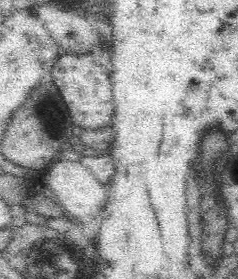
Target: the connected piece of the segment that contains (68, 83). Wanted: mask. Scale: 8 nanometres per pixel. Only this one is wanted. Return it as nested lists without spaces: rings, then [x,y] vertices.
[[[61,53],[61,57],[57,58],[51,69],[53,83],[66,103],[74,125],[88,130],[109,127],[115,107],[111,93],[112,85],[109,81],[110,70],[105,67],[108,65],[106,57],[104,54],[101,54],[101,59],[97,57],[99,53]]]

